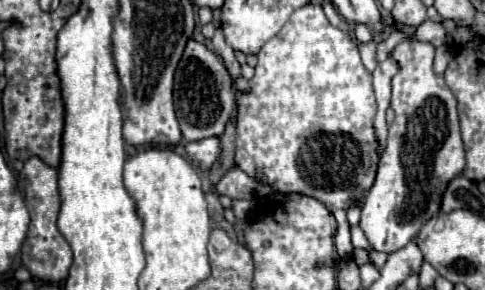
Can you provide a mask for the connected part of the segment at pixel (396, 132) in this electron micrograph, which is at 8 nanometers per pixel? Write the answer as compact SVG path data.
M394 23L392 29L404 31L410 37L392 51L392 59L400 65L400 73L392 77L390 99L396 119L388 131L388 145L380 157L376 181L364 197L360 219L360 227L372 249L386 253L404 247L440 211L440 199L448 181L462 173L466 163L456 97L450 93L444 77L432 69L434 45L412 39L416 27Z

